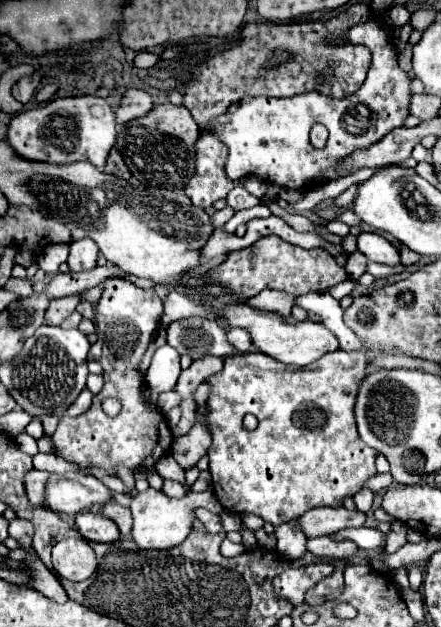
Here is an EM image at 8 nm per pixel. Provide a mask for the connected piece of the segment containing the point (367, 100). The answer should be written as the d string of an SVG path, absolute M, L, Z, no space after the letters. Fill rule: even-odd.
M373 17L365 23L353 25L349 31L343 33L343 39L347 43L363 43L371 49L373 53L373 63L371 69L367 73L365 83L361 85L359 91L355 91L353 95L345 97L345 99L335 99L323 93L305 93L305 95L297 95L291 99L273 99L273 97L243 97L239 101L237 111L233 113L225 113L221 117L217 117L217 121L213 121L213 129L219 135L219 139L227 145L229 155L227 155L227 163L225 163L225 173L229 179L237 181L243 175L257 175L259 179L267 181L267 183L277 183L281 187L289 187L289 189L303 189L307 185L313 183L313 179L317 179L321 173L327 173L335 161L347 157L349 153L353 153L359 147L369 147L371 143L379 141L385 133L389 133L395 127L401 127L409 107L409 77L405 71L399 69L397 65L397 51L393 45L393 37L391 33ZM315 123L321 123L329 129L329 139L327 145L323 149L315 149L309 143L309 131Z

